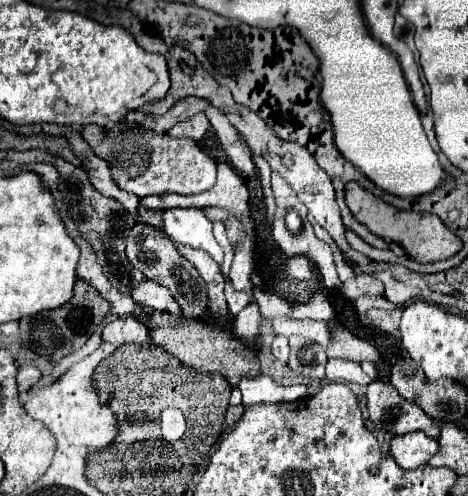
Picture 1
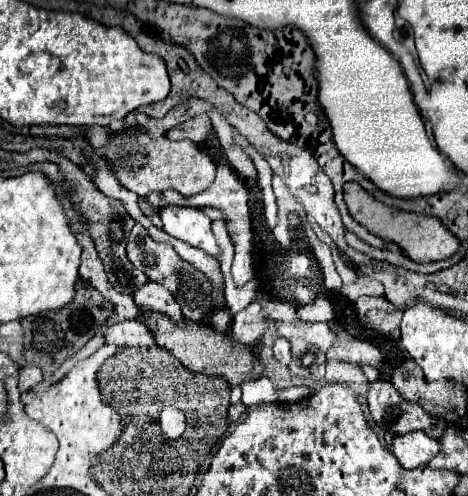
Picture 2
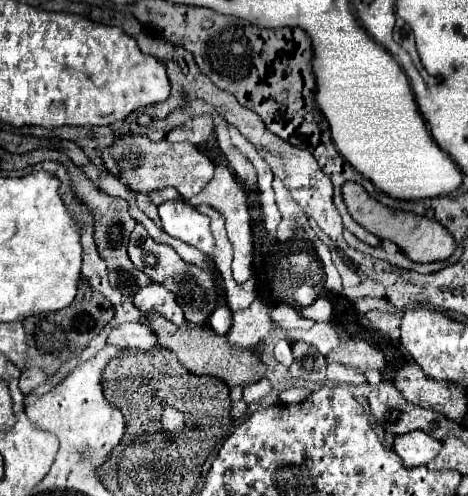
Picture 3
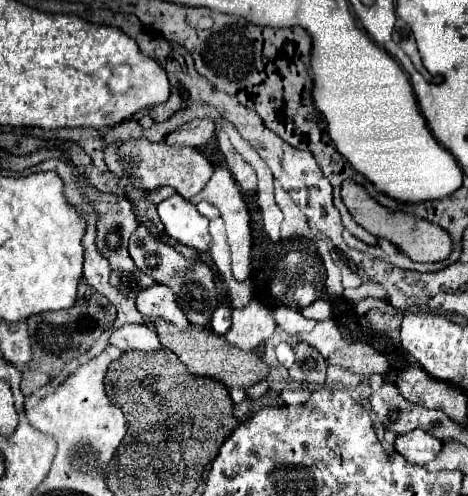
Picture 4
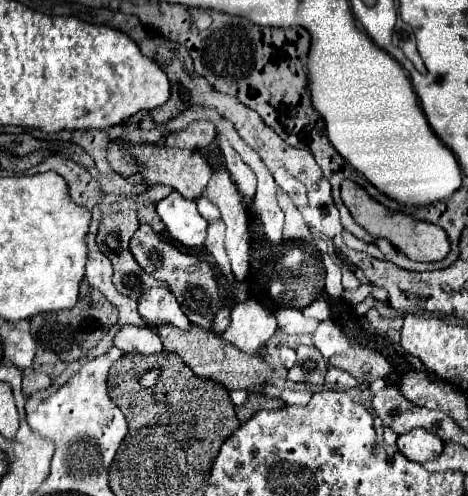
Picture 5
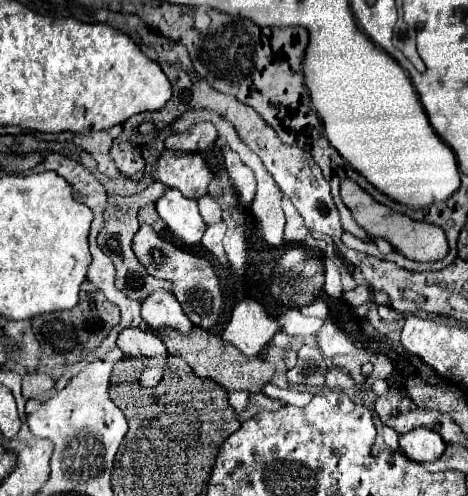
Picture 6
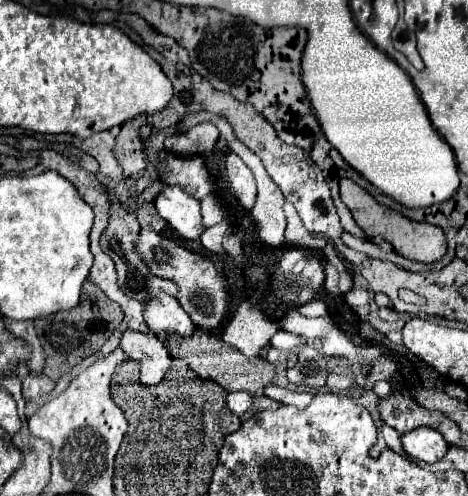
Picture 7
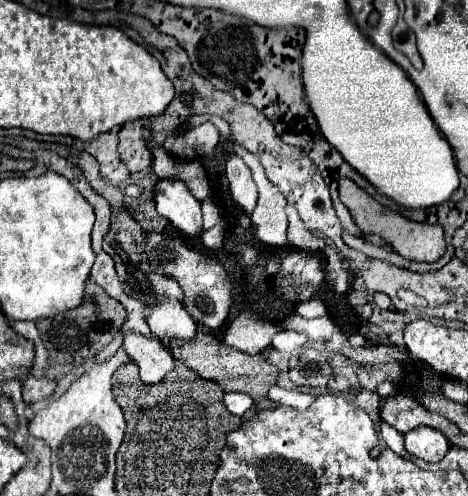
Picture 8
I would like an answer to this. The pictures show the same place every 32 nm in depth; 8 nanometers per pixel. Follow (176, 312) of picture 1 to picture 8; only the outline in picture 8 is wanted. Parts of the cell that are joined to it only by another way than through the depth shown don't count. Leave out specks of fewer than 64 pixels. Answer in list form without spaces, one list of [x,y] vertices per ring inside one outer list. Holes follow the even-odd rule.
[[[160,298],[160,302],[152,304],[148,324],[152,334],[166,346],[170,346],[172,338],[192,340],[198,334],[198,324],[192,320],[186,308],[172,298]]]

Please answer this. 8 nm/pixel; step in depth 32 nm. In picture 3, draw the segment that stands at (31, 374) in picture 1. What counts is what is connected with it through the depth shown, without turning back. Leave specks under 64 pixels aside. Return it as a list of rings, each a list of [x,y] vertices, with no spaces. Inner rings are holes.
[[[26,368],[26,370],[22,370],[22,376],[20,376],[20,390],[22,390],[22,394],[30,394],[44,380],[46,380],[46,374],[40,372],[40,368]]]

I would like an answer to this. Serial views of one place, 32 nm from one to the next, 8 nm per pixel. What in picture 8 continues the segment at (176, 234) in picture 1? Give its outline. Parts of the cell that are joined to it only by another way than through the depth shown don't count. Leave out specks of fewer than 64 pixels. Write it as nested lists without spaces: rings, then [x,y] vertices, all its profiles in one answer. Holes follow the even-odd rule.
[[[158,180],[156,182],[156,210],[160,216],[168,218],[186,236],[196,236],[202,232],[202,210],[200,202],[190,194],[180,180]]]

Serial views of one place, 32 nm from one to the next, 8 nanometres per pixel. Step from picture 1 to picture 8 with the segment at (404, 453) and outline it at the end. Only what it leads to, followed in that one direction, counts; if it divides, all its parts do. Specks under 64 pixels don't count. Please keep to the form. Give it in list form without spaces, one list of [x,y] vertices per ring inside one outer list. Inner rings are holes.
[[[418,426],[416,430],[404,434],[404,440],[406,450],[426,462],[440,462],[450,450],[448,438],[442,432],[432,430],[430,426]]]

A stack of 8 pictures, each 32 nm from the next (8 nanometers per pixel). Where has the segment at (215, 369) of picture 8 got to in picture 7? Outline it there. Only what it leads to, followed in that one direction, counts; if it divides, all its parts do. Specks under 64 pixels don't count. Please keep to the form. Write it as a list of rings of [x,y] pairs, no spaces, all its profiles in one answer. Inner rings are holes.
[[[200,328],[190,338],[168,336],[168,350],[170,350],[172,358],[182,358],[200,378],[210,378],[210,380],[218,382],[228,392],[230,390],[244,390],[252,396],[262,396],[266,386],[272,384],[272,380],[276,376],[276,368],[270,366],[270,362],[264,360],[262,356],[248,358],[240,350],[224,344],[224,340],[204,332]]]

